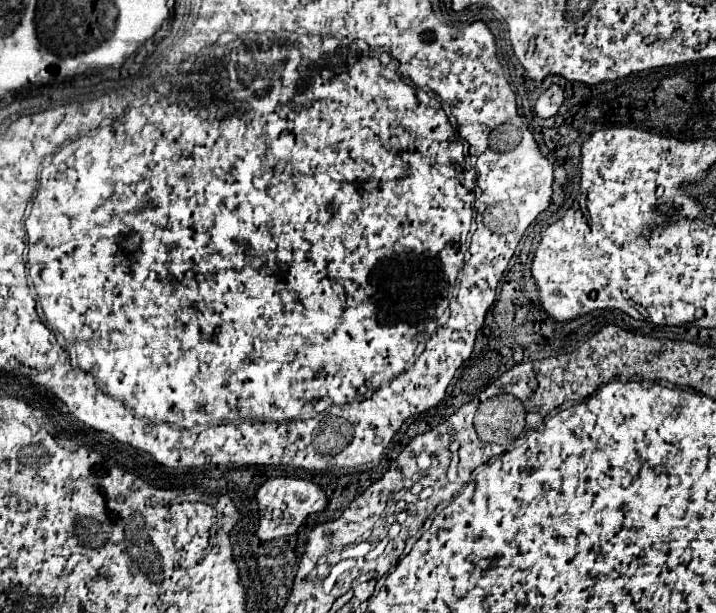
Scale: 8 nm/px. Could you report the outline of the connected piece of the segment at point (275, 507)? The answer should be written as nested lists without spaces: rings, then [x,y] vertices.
[[[271,477],[257,489],[257,503],[259,503],[259,527],[255,531],[255,537],[261,541],[271,541],[293,535],[307,515],[323,511],[327,507],[327,497],[323,489],[311,481],[297,477]]]

